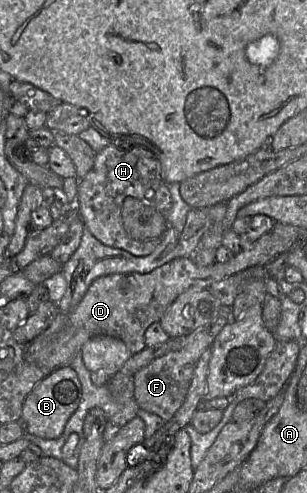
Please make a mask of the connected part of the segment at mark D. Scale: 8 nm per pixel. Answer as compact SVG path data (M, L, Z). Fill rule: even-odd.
M272 230L260 237L250 248L241 249L231 259L225 262L215 261L209 266L196 264L192 257L174 258L149 273L116 273L101 276L89 286L80 303L70 312L59 312L52 323L40 335L24 346L23 359L51 371L70 365L74 357L81 351L82 346L92 337L106 335L122 340L132 354L146 348L145 332L154 322L159 321L174 300L191 287L210 287L236 272L255 265L265 265L274 257L285 254L290 249L283 245L280 237L274 237Z

